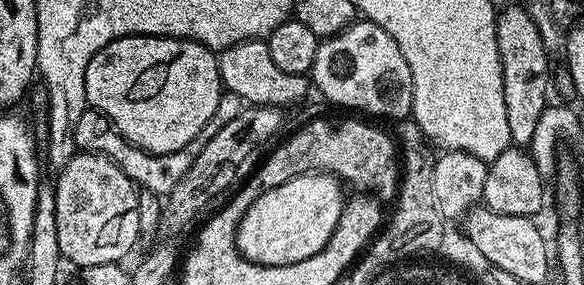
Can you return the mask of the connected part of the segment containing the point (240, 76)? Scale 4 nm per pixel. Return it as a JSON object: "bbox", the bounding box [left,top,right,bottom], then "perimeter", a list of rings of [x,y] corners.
{"bbox":[219,39,310,109],"perimeter":[[[247,39],[233,47],[223,48],[219,52],[220,82],[231,94],[242,97],[245,104],[257,107],[284,109],[291,103],[300,103],[310,91],[308,75],[286,73],[286,69],[278,69],[274,65],[274,57],[270,57],[267,42],[259,39]]]}

